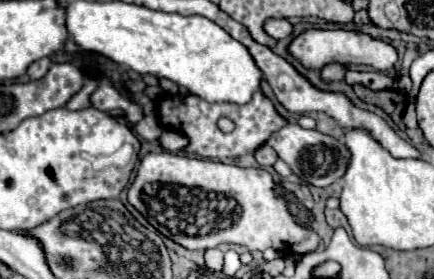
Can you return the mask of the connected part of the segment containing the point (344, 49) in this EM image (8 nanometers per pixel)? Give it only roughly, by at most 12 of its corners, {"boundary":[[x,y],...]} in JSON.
{"boundary":[[311,28],[287,52],[309,70],[365,64],[391,70],[389,42],[359,30]]}

